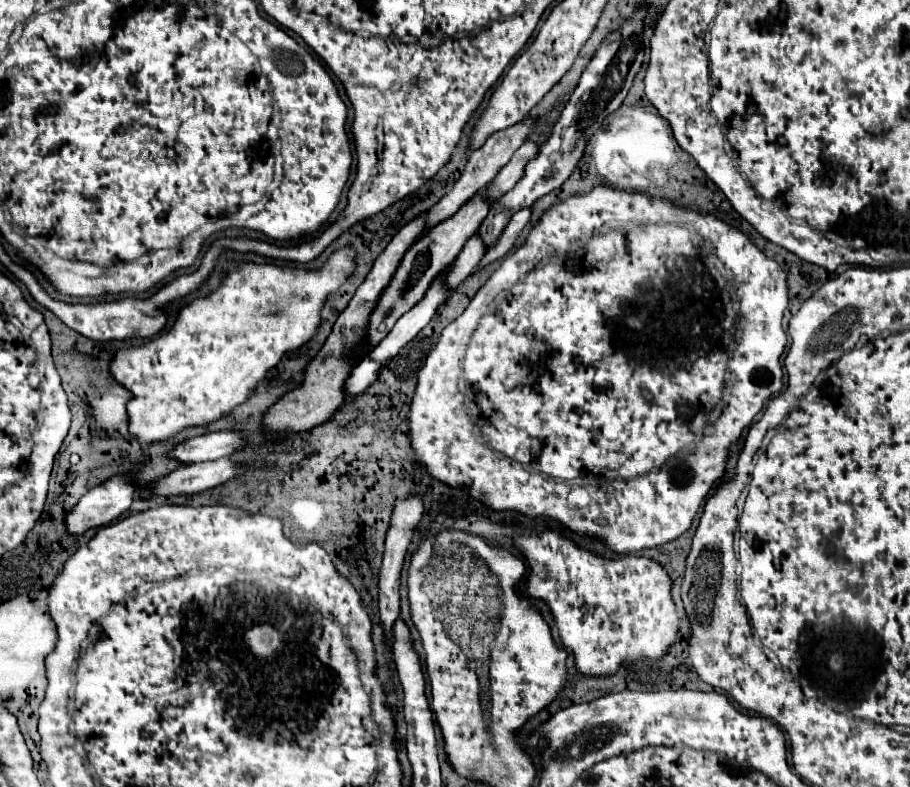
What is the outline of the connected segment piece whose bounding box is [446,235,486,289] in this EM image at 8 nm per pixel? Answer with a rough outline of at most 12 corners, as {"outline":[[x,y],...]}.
{"outline":[[478,235],[468,239],[446,277],[450,289],[480,263],[486,249]]}

